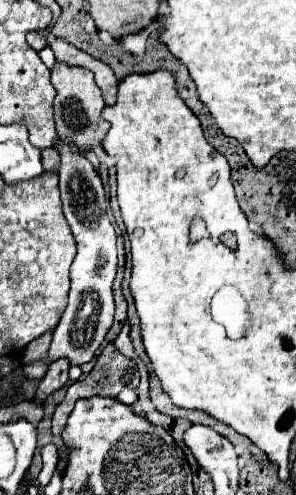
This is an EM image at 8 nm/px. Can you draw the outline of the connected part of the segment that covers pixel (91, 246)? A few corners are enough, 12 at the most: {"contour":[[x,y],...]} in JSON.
{"contour":[[57,136],[59,190],[77,242],[69,304],[47,358],[91,362],[115,314],[117,234],[93,164]]}

